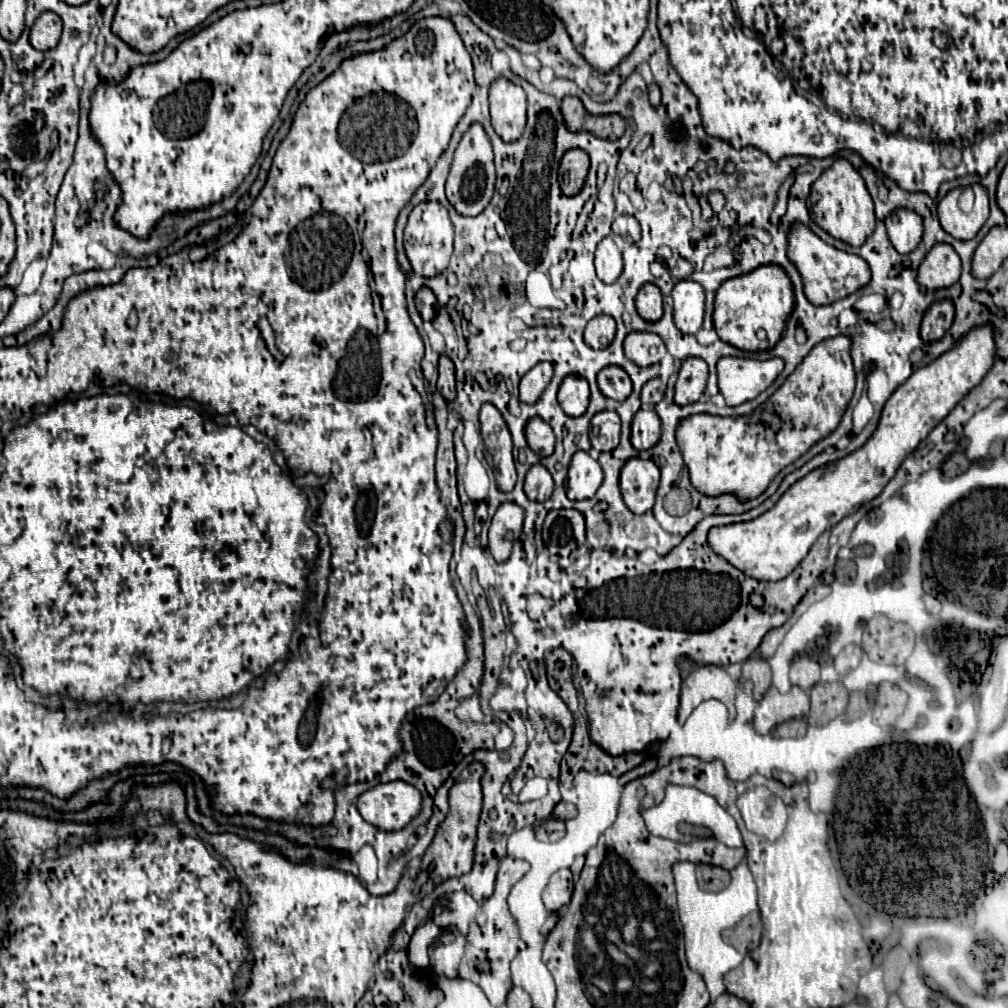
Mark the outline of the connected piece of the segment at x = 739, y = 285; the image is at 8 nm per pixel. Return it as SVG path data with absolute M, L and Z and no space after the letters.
M760 265L750 273L724 281L716 291L714 329L718 337L742 351L774 349L784 335L786 321L794 309L794 285L780 265Z

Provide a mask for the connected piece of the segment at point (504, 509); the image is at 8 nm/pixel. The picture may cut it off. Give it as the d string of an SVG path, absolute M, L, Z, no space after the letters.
M502 503L498 507L488 531L488 547L498 563L508 559L512 543L522 533L522 523L524 523L524 509L520 509L520 505Z

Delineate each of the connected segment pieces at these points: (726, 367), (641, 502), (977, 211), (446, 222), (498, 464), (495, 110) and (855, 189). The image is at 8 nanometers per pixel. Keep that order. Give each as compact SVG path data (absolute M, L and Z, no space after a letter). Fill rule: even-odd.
M722 357L718 361L718 387L726 403L734 407L768 389L782 369L784 361L778 357L766 361Z
M632 457L626 461L620 473L620 491L628 509L636 515L654 507L656 491L660 483L660 469L650 459Z
M976 183L974 185L974 193L976 193L976 203L972 213L962 213L958 209L958 195L960 195L960 187L952 189L940 203L938 203L938 219L942 229L956 237L958 241L966 241L976 237L976 233L980 231L980 227L986 223L988 219L988 195L986 189Z
M424 201L416 205L408 217L408 225L404 229L404 249L412 263L412 269L418 275L434 277L448 267L452 257L452 243L454 243L454 229L448 217L448 209L440 205L440 201Z
M492 403L482 405L480 427L482 427L482 439L484 439L484 457L496 473L494 477L496 477L498 489L512 491L516 483L512 437L502 413Z
M496 79L490 87L490 115L492 115L494 131L506 143L516 141L526 127L526 93L524 93L524 89L520 85L514 85L508 79Z
M838 159L834 165L824 171L812 185L814 193L820 193L820 199L812 203L810 213L812 221L830 233L834 239L840 239L852 247L860 247L874 231L874 203L872 197L864 185L864 179L860 173L846 161Z

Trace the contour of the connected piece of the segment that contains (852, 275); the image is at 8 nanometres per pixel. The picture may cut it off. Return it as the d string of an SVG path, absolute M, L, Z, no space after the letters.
M804 225L792 227L788 235L788 257L794 261L796 269L800 271L802 281L804 281L804 293L808 301L812 301L812 305L830 305L866 287L870 281L870 269L862 257L850 255L846 251L826 245L820 237L816 237Z

